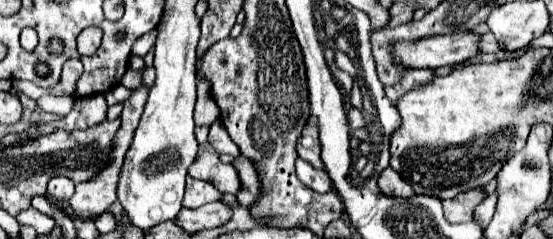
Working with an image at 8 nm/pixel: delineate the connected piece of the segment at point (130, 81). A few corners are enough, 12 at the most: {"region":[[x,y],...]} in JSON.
{"region":[[128,70],[120,84],[138,88],[142,70]]}

